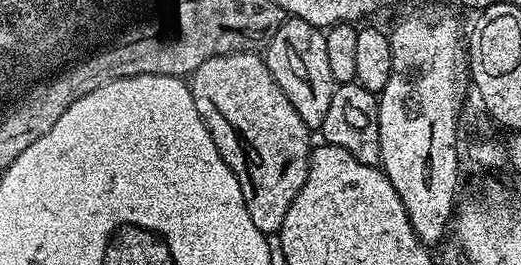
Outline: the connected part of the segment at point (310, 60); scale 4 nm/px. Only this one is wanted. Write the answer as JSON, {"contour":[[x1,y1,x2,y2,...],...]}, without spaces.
{"contour":[[287,18,264,49,263,59,275,82,279,82,279,90,283,90,291,106,295,106,299,118,303,118,310,130,320,129,331,107,331,94,335,87,331,65,327,62,325,32,311,26,311,22]]}

